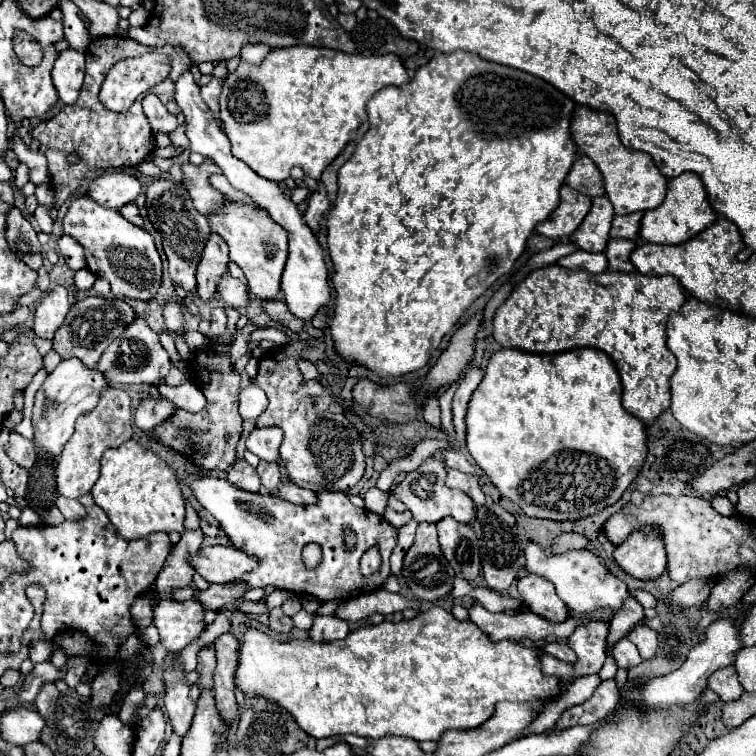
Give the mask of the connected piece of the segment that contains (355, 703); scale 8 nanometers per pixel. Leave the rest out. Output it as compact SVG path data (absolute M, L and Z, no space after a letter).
M434 606L420 612L412 620L382 622L364 626L334 642L278 642L258 630L244 634L240 648L240 664L236 668L236 686L244 694L264 696L286 708L298 726L314 738L354 734L362 738L406 736L414 740L438 740L448 728L468 730L484 724L502 700L548 700L548 696L562 694L562 682L540 672L540 652L548 652L564 662L576 662L576 654L568 644L542 644L540 648L526 648L514 640L492 642L470 620L456 620L450 612Z

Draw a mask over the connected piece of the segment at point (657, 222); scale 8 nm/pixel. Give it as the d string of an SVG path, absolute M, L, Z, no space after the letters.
M684 172L668 180L668 192L666 192L664 202L654 210L644 212L640 236L642 240L656 242L656 244L682 244L694 238L704 228L708 228L716 218L718 214L710 206L710 200L708 200L708 194L706 194L706 188L700 176L694 172Z

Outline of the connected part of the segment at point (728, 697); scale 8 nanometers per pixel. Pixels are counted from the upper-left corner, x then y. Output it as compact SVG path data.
M726 666L726 668L716 670L708 680L708 688L712 688L720 696L722 702L734 702L744 694L744 688L738 682L734 666Z

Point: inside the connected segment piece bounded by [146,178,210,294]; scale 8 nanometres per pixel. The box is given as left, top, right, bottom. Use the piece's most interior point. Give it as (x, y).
(184, 231)

